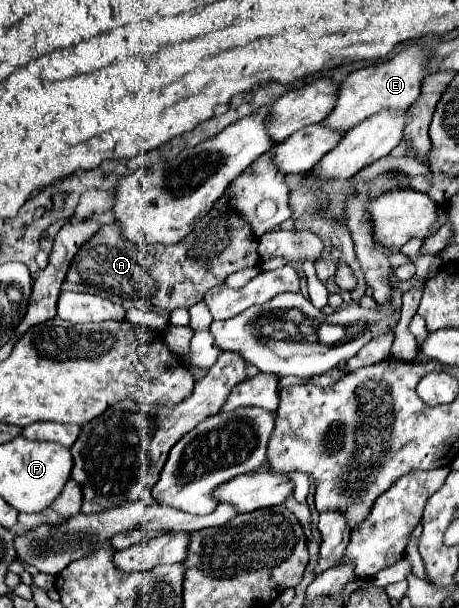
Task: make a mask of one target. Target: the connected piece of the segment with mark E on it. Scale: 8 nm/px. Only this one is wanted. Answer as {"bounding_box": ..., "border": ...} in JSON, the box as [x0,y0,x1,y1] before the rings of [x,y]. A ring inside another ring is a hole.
{"bounding_box":[323,45,429,133],"border":[[[409,45],[387,63],[369,65],[349,73],[349,77],[339,85],[335,107],[323,119],[323,125],[333,131],[345,133],[353,129],[353,125],[365,121],[371,115],[377,115],[383,109],[389,109],[389,111],[409,109],[409,105],[413,105],[421,93],[421,81],[427,75],[425,71],[427,57],[429,57],[429,51],[421,49],[419,45]]]}

